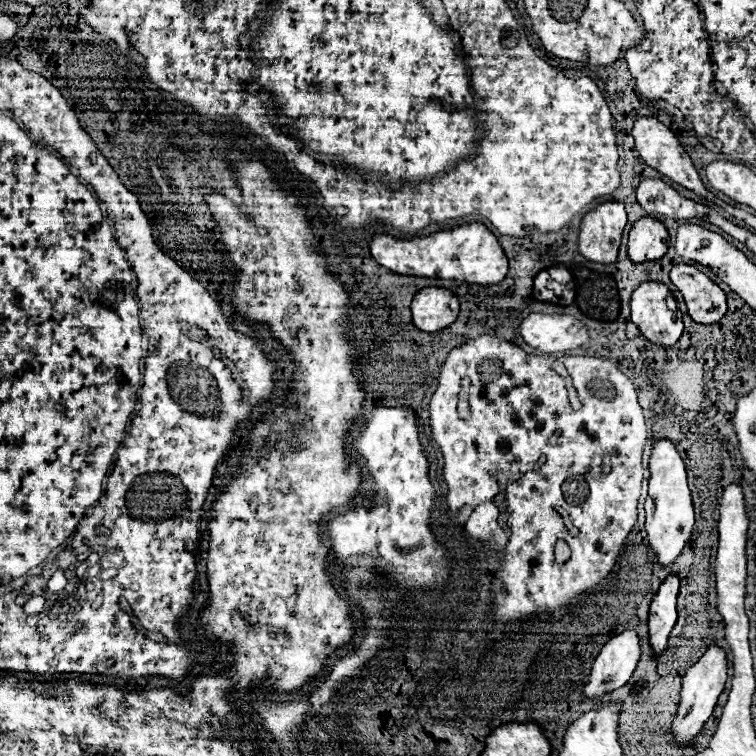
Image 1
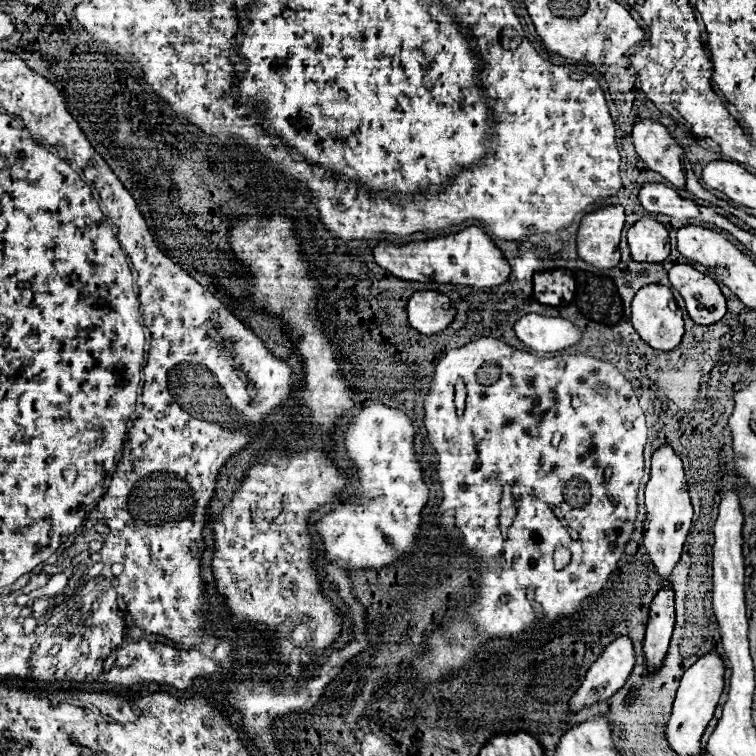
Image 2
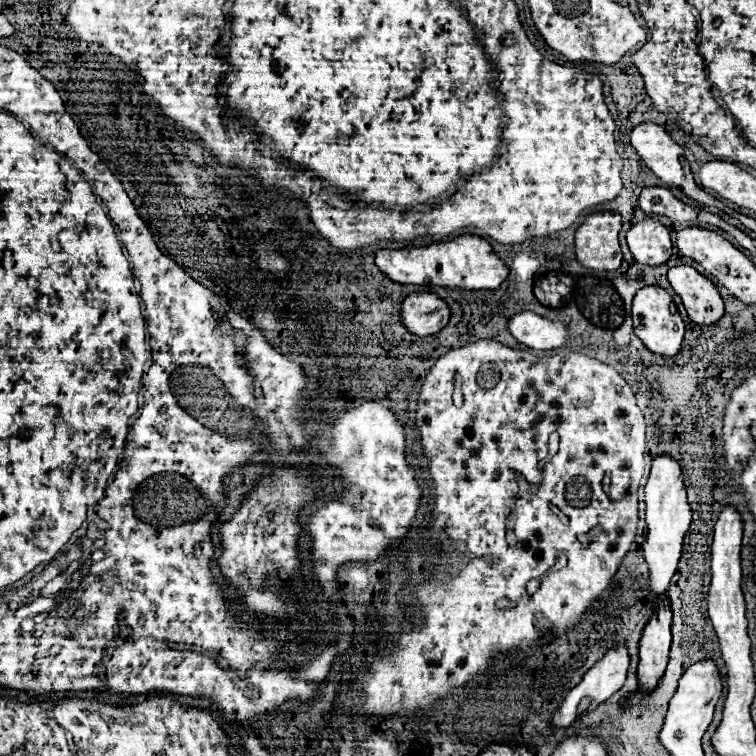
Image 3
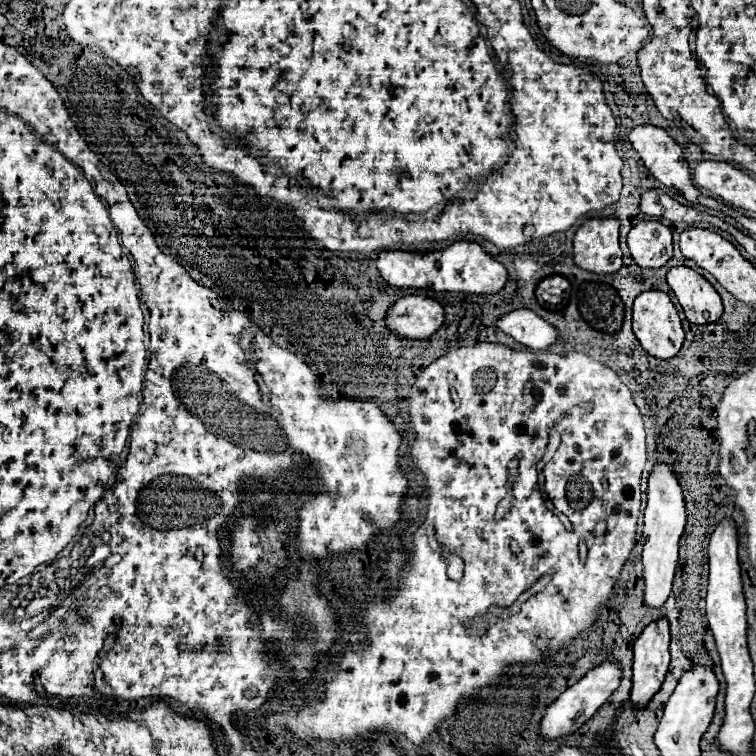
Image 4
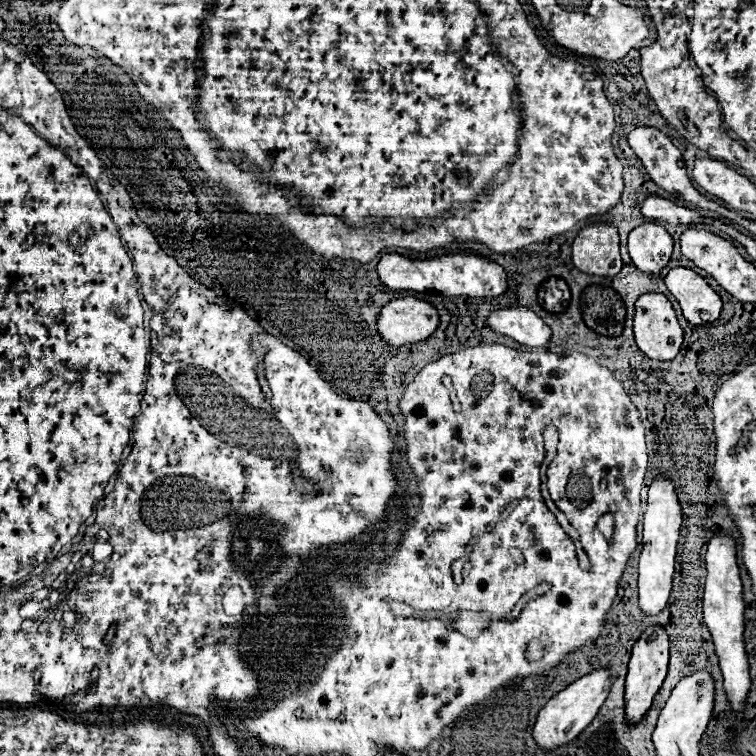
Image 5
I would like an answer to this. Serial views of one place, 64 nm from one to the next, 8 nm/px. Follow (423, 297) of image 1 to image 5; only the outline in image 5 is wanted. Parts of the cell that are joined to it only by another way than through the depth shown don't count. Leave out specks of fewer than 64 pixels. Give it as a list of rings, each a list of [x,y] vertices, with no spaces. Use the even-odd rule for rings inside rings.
[[[412,296],[398,298],[380,308],[376,330],[380,338],[394,348],[416,344],[432,336],[440,318],[434,306]]]

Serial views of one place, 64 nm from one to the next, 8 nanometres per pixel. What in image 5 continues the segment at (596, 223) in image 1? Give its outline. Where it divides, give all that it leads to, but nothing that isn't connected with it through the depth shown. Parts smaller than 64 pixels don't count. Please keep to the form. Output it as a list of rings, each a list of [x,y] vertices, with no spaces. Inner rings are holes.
[[[590,224],[580,230],[572,244],[572,262],[592,276],[616,276],[622,268],[618,230],[612,224]]]

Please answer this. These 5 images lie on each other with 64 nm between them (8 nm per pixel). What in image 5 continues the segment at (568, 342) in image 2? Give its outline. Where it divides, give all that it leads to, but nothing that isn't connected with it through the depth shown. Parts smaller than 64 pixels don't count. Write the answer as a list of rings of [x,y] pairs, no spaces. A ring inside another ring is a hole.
[[[502,308],[494,310],[486,318],[486,326],[498,334],[510,336],[524,346],[546,346],[552,330],[528,308]]]

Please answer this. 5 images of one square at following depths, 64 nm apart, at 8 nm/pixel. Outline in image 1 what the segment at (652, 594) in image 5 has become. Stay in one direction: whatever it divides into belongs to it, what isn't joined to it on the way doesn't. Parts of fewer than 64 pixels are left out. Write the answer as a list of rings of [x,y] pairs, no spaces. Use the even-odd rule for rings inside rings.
[[[658,440],[650,458],[650,482],[646,496],[646,532],[648,546],[656,552],[660,566],[670,566],[682,552],[694,528],[692,498],[686,484],[684,462],[670,440]]]

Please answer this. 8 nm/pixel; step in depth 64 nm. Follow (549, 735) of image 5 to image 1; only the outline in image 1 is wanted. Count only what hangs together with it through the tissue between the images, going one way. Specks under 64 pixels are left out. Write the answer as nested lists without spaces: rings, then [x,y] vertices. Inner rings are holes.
[[[626,630],[608,640],[594,660],[592,674],[588,678],[588,684],[584,686],[584,698],[602,698],[622,688],[630,680],[638,658],[640,644],[634,630]]]

